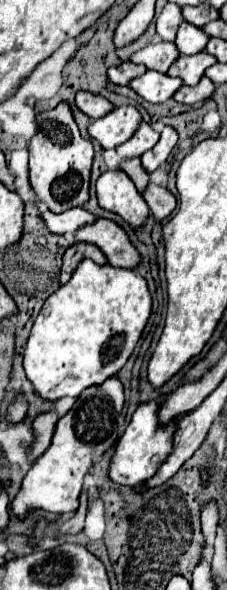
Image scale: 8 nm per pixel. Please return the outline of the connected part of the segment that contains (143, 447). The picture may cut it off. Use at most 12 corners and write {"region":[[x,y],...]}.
{"region":[[144,403],[116,443],[108,477],[148,481],[172,451],[176,423]]}

